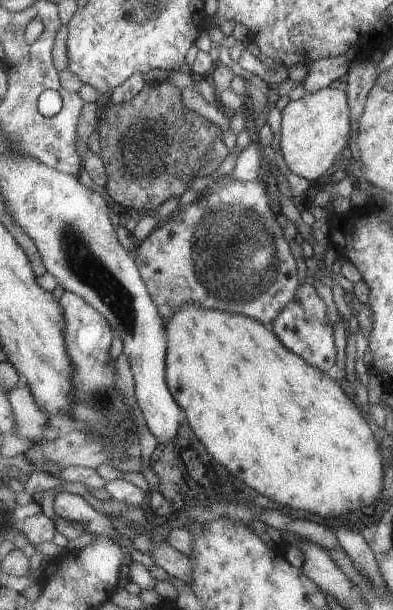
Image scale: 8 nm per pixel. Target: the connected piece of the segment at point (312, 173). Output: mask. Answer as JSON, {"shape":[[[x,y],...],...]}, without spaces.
{"shape":[[[326,87],[318,92],[306,92],[301,99],[289,102],[282,114],[279,144],[287,166],[291,172],[308,180],[322,178],[334,164],[336,154],[347,146],[350,120],[346,96],[342,94],[340,87]]]}

